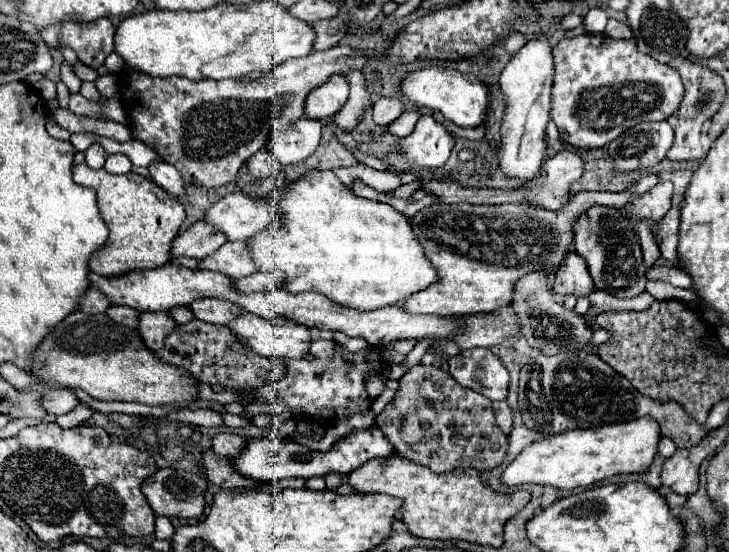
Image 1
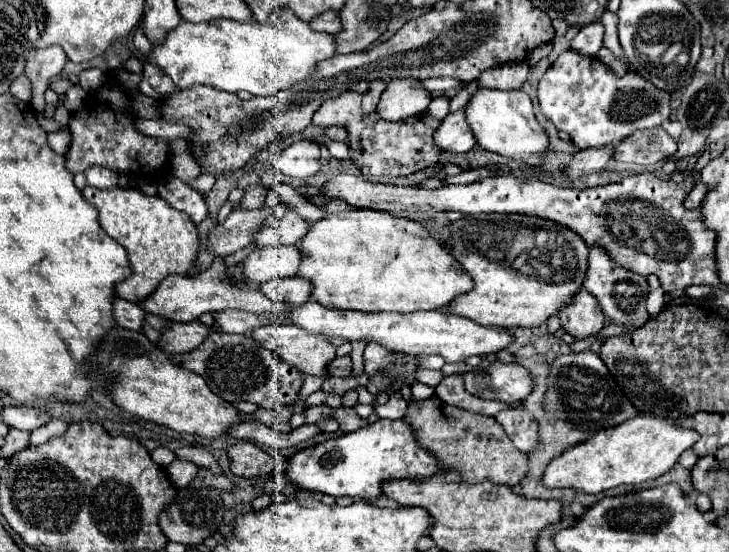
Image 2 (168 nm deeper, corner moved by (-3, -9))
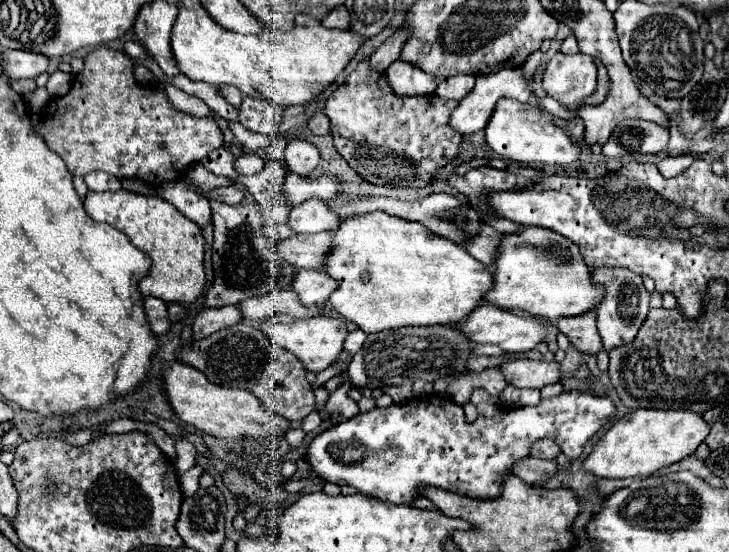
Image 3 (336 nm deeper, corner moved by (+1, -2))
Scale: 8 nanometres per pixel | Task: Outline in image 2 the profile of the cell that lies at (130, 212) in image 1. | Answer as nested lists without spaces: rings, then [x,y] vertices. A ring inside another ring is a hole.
[[[84,187],[82,195],[88,203],[92,203],[100,211],[102,229],[128,251],[128,261],[132,273],[116,283],[116,295],[128,301],[140,303],[146,299],[158,283],[172,273],[188,273],[192,263],[196,261],[198,251],[198,233],[190,217],[174,207],[170,207],[160,197],[144,195],[138,189],[114,187],[114,189],[98,189]]]

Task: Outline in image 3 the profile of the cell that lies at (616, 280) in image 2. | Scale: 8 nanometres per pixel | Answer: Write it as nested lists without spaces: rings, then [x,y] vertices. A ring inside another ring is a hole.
[[[596,268],[592,278],[598,284],[604,284],[604,288],[608,292],[608,296],[604,296],[604,304],[600,304],[600,308],[596,312],[598,312],[598,332],[602,336],[604,350],[610,352],[636,338],[636,334],[650,310],[650,306],[648,306],[650,294],[646,292],[642,278],[626,268]]]

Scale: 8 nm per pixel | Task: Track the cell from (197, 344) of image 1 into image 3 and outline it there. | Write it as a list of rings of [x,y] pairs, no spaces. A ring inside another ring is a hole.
[[[244,322],[202,338],[194,342],[192,348],[182,348],[178,358],[188,366],[198,368],[204,376],[208,376],[208,380],[220,386],[250,390],[266,404],[266,408],[280,412],[288,420],[302,420],[316,410],[316,398],[304,376],[306,370],[302,362],[286,348],[272,344],[262,330],[256,330]]]

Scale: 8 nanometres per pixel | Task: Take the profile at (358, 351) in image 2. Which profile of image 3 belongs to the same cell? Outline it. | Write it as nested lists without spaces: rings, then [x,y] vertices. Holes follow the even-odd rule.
[[[380,210],[342,220],[340,228],[336,228],[332,234],[330,232],[296,234],[290,240],[282,240],[276,252],[280,252],[296,268],[306,268],[306,270],[322,268],[326,262],[324,270],[340,284],[338,290],[330,296],[332,306],[346,320],[358,324],[358,328],[362,328],[364,332],[394,330],[402,326],[434,326],[434,324],[460,322],[466,316],[470,316],[474,308],[480,306],[484,294],[492,288],[492,272],[482,262],[472,258],[462,246],[452,244],[442,236],[432,236],[432,232],[428,232],[428,228],[424,228],[424,224],[420,222],[408,222]]]

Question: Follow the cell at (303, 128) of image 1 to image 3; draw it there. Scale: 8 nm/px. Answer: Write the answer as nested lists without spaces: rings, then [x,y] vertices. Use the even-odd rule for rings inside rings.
[[[292,140],[284,152],[286,166],[298,176],[308,176],[320,162],[320,152],[306,140]]]

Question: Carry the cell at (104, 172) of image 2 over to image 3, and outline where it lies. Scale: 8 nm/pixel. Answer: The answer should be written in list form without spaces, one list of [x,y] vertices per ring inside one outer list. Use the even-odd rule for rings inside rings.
[[[90,172],[88,176],[84,176],[84,182],[92,192],[108,192],[108,190],[116,192],[122,188],[120,180],[116,180],[114,176],[108,176],[106,172]]]

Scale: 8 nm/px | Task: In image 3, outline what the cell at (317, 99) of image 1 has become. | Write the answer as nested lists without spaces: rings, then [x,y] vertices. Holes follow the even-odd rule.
[[[368,58],[362,60],[362,70],[354,70],[334,92],[332,96],[326,100],[326,108],[324,108],[324,114],[330,118],[330,130],[332,130],[332,138],[334,138],[334,148],[338,150],[338,154],[350,164],[350,168],[366,182],[370,184],[378,184],[378,186],[410,186],[410,188],[424,188],[428,184],[432,184],[436,178],[438,178],[438,170],[446,164],[450,164],[454,158],[458,158],[460,154],[460,144],[462,144],[462,134],[456,132],[452,126],[450,126],[450,116],[456,108],[458,100],[440,100],[440,96],[398,96],[392,92],[392,86],[388,84],[388,78],[384,72],[376,72],[370,64],[368,64]]]

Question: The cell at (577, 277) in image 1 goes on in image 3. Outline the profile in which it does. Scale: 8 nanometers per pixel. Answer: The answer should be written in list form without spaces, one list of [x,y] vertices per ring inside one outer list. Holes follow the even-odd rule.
[[[586,312],[584,316],[558,320],[556,326],[578,352],[592,356],[602,350],[602,340],[596,328],[596,312]]]

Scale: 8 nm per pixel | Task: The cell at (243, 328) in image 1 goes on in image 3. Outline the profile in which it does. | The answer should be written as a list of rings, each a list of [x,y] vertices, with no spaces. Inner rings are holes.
[[[278,314],[278,316],[268,318],[262,324],[262,330],[274,344],[288,348],[292,354],[296,354],[300,358],[300,362],[304,364],[304,368],[314,372],[314,374],[326,370],[328,366],[332,366],[340,358],[340,352],[344,350],[344,340],[348,336],[346,320],[328,318],[328,316],[298,320],[298,318],[292,318],[288,314]]]

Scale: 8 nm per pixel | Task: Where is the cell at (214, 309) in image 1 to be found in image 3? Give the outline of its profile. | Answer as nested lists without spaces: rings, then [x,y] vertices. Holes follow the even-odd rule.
[[[282,290],[282,292],[272,292],[260,298],[244,300],[240,304],[240,310],[246,320],[270,318],[274,314],[290,314],[294,318],[314,318],[322,312],[322,306],[304,306],[296,292]]]

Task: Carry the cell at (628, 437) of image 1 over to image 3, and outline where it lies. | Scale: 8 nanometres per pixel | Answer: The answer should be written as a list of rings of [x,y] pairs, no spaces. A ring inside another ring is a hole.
[[[640,408],[618,420],[584,460],[584,468],[598,478],[636,478],[676,464],[696,452],[706,440],[710,424],[702,414],[690,410],[648,410]]]

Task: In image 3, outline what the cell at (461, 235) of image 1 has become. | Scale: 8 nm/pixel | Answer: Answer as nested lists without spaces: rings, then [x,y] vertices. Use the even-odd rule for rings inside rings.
[[[522,226],[520,236],[506,236],[494,268],[494,288],[484,296],[484,302],[492,302],[504,310],[520,308],[530,316],[556,320],[596,310],[604,298],[604,286],[592,282],[592,270],[584,264],[576,244],[546,228]]]

